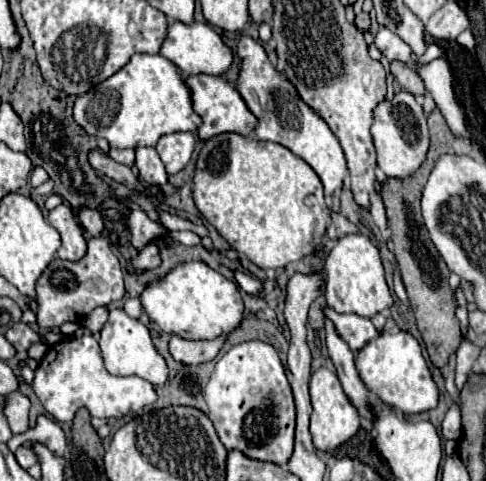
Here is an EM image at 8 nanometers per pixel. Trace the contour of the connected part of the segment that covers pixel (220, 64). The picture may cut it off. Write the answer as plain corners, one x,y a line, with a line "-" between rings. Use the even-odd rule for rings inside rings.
193,21
191,25
185,23
171,23
167,31
167,39
161,47
161,55
173,61
183,75
223,75
233,65
233,51
223,43
219,33
215,33
207,23

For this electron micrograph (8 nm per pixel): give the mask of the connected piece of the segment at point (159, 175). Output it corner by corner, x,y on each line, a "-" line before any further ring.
139,147
135,149
135,167
139,169
139,177
151,185
165,185
167,173
155,151
155,147

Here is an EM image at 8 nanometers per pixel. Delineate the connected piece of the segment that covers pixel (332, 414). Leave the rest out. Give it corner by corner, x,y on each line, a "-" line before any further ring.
323,367
317,369
311,375
309,389
311,389
311,403
313,403
313,411
311,411
311,437
313,437
313,445
319,451
333,451
341,443
349,441
359,431
359,413
349,403
347,395
343,393
339,377
333,371
329,371
329,369
323,369

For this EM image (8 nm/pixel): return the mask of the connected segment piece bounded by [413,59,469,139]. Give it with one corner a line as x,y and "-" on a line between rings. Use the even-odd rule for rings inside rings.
435,59
431,63
417,63
417,65
413,65
413,69
423,79
425,89
431,93
435,105
439,107
439,111
441,111
447,127
449,127
449,131
457,139
469,137
463,111
461,111
459,103
455,101
455,93
451,87
451,69
449,69
447,61

